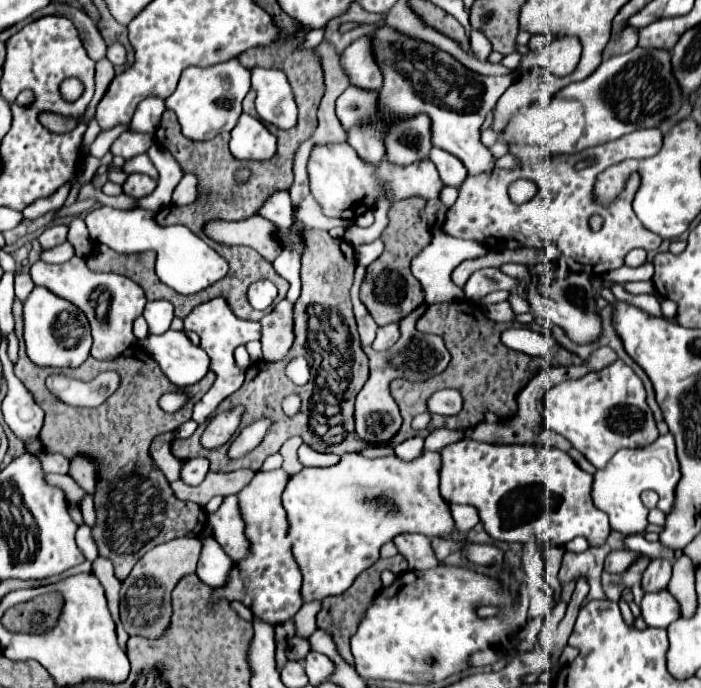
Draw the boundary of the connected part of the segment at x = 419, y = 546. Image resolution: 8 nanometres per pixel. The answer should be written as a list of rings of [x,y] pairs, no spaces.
[[[399,534],[393,538],[393,542],[395,542],[397,550],[407,558],[409,570],[427,570],[427,568],[435,568],[439,564],[427,536]]]

